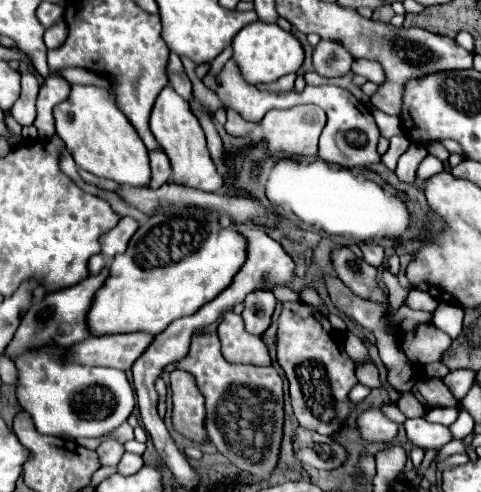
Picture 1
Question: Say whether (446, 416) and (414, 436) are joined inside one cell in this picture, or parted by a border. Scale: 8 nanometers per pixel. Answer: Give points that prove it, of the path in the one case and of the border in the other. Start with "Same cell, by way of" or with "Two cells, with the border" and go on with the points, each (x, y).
Two cells, with the border (423, 417), (428, 422), (443, 424), (444, 426), (450, 427)

